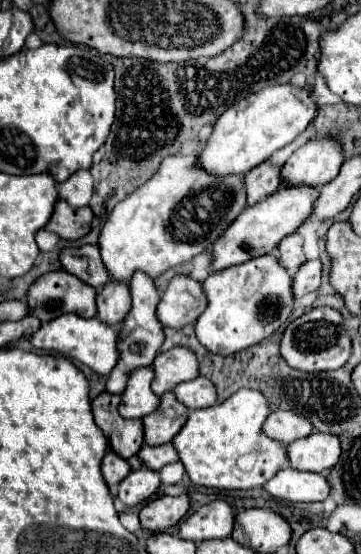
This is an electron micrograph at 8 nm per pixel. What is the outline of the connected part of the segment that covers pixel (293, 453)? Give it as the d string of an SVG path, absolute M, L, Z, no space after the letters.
M312 433L288 445L290 467L300 471L328 473L340 457L340 439L332 433Z

